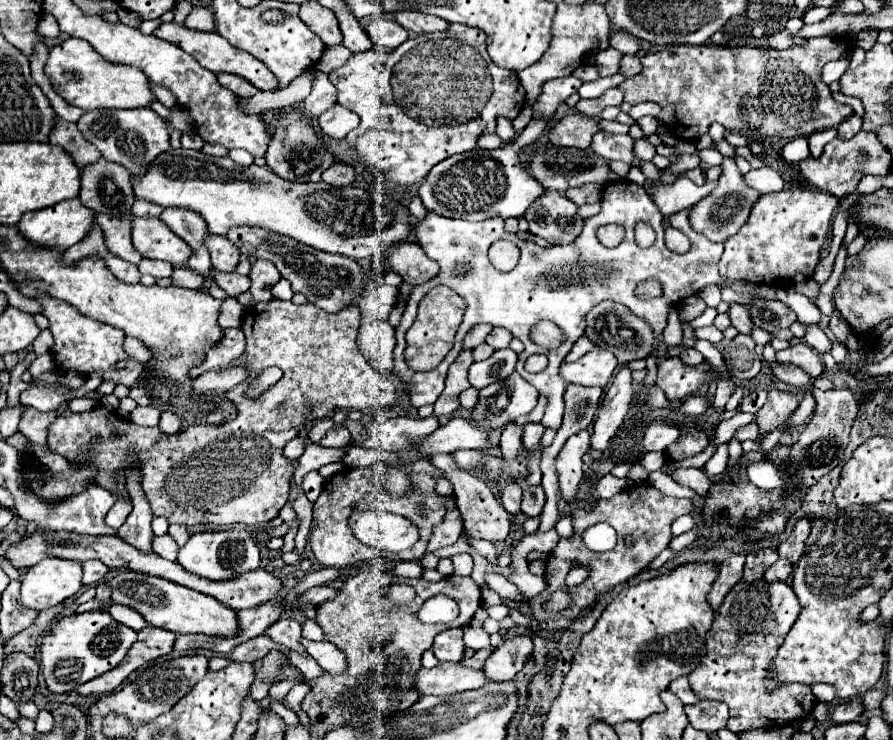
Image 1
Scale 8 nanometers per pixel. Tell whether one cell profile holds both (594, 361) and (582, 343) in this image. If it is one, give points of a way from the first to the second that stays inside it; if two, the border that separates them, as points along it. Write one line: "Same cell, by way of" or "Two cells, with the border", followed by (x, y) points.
Two cells, with the border (577, 360), (581, 356), (584, 356), (586, 353), (588, 353), (588, 351), (591, 351), (593, 350), (593, 348), (596, 347)

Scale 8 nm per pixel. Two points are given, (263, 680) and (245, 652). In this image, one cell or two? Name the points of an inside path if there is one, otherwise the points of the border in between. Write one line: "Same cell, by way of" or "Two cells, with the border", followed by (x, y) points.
Two cells, with the border (253, 663), (258, 662), (259, 660), (261, 660), (261, 658), (265, 658), (265, 656), (267, 656), (267, 654), (270, 654), (272, 651), (284, 653)

